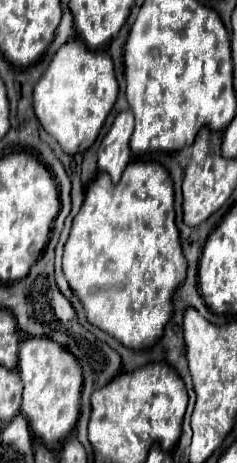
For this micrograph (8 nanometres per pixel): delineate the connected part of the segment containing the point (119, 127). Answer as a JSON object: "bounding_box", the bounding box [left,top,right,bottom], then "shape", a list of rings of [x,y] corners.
{"bounding_box":[97,110,133,184],"shape":[[[129,110],[119,112],[97,150],[99,170],[109,172],[115,184],[119,182],[125,166],[131,162],[131,148],[129,148],[131,132],[133,132],[133,114]]]}

